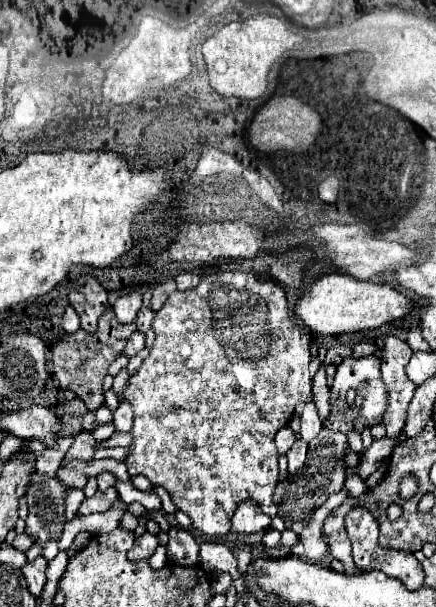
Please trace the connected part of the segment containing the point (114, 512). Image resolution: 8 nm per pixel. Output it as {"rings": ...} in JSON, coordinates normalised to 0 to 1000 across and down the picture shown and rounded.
{"rings":[[[271,817],[271,827],[261,834],[252,834],[252,840],[234,843],[234,847],[206,847],[206,850],[174,850],[161,860],[147,863],[147,880],[133,893],[133,906],[147,909],[151,903],[161,903],[165,890],[174,880],[183,876],[206,876],[206,880],[229,880],[229,876],[252,876],[261,870],[275,867],[284,847],[294,840],[294,830]]]}

